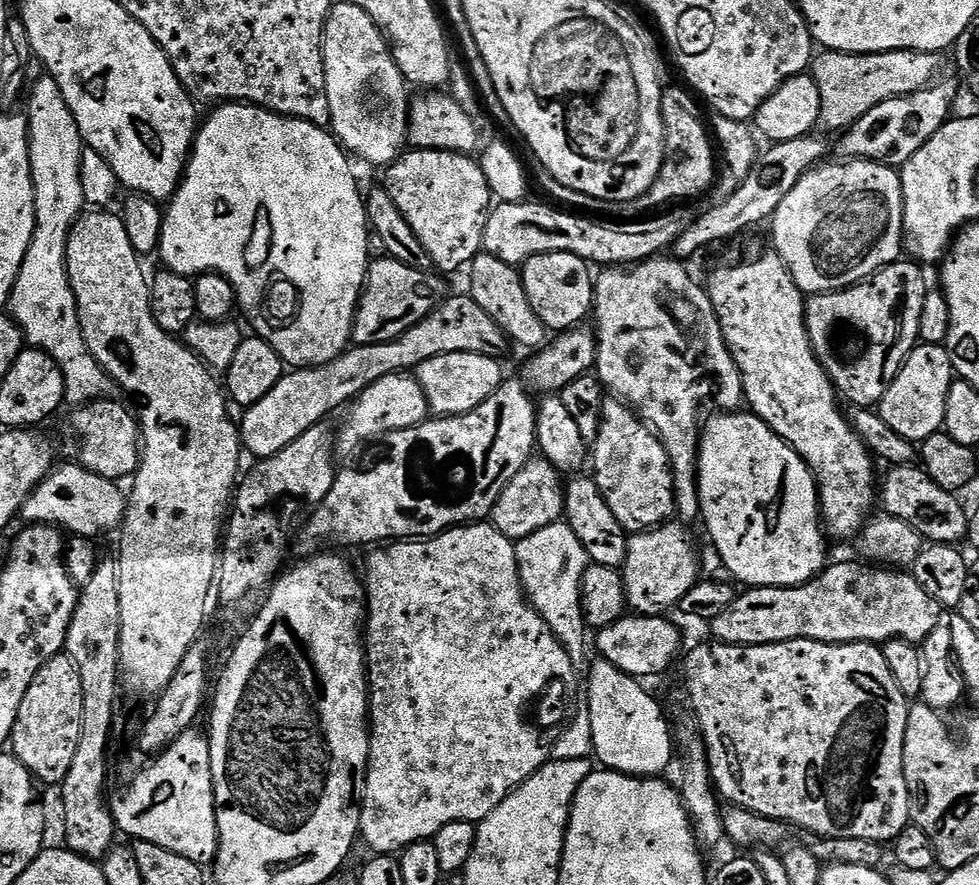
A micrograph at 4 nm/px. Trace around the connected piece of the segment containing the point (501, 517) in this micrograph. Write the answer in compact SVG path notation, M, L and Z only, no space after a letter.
M533 456L507 484L492 511L491 523L509 540L522 541L543 526L557 523L565 515L565 491L561 473L553 464L544 457Z

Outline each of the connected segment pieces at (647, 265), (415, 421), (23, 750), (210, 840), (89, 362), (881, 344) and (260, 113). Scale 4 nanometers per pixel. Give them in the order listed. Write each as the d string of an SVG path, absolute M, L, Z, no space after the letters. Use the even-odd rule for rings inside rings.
M653 258L643 261L632 267L608 266L603 269L604 272L595 277L594 280L594 317L596 316L596 328L594 335L596 338L596 367L595 375L599 376L600 383L615 399L624 401L629 408L636 411L637 416L644 421L660 437L664 448L668 452L668 457L672 462L672 477L676 479L676 516L681 521L694 522L700 520L700 495L696 485L696 454L700 451L700 434L702 431L702 421L705 419L706 411L704 407L707 404L713 404L716 410L736 410L745 403L744 387L738 366L730 354L730 350L724 341L722 326L716 317L716 311L712 305L712 299L709 298L705 285L699 284L690 273L687 272L685 265L675 258Z
M395 372L386 374L386 378L378 378L378 382L371 384L361 396L352 401L347 412L344 425L338 428L336 442L336 452L344 456L352 456L356 451L357 455L381 436L423 424L430 416L428 399L424 396L422 386L416 381L415 375L407 372Z
M67 654L52 656L38 670L14 722L10 748L37 781L59 786L74 762L84 721L84 695L78 666Z
M189 730L177 738L174 743L169 745L167 749L156 756L143 770L137 771L136 777L132 780L132 785L125 790L120 796L120 801L111 805L112 817L116 820L116 827L121 833L124 832L128 836L132 836L133 841L145 840L146 842L154 842L154 846L162 846L166 850L170 850L174 854L182 854L182 858L190 858L190 862L201 866L208 866L213 863L218 854L218 846L220 845L220 831L216 825L216 795L214 794L214 786L212 785L212 763L210 762L210 746L208 745L207 735L203 731Z
M47 74L41 77L32 93L31 88L27 93L26 109L36 229L12 287L10 315L24 331L24 339L31 347L40 348L54 358L64 374L65 401L79 406L111 397L114 381L86 346L66 266L66 246L72 227L86 208L80 181L80 155L86 145L80 139L78 122L74 122L74 114L70 114L70 106L66 106L58 82Z
M904 263L887 264L876 275L869 276L868 279L861 280L850 288L842 288L839 292L813 295L807 301L804 310L808 337L818 362L832 379L837 393L845 401L848 399L849 405L857 408L872 408L879 405L890 382L894 382L898 370L904 365L904 359L912 353L920 340L918 318L922 318L922 302L930 290L930 284L924 281L925 269L919 263Z
M224 102L208 121L199 125L196 142L188 157L188 167L184 169L184 179L180 181L172 199L163 209L164 225L158 249L158 257L165 269L189 278L202 272L216 272L225 276L236 291L239 311L248 315L257 337L265 340L275 350L285 365L297 368L313 368L319 364L338 358L349 347L352 340L352 323L356 321L356 309L360 307L360 295L364 292L364 281L368 278L370 259L367 254L367 240L370 233L368 210L365 197L360 197L356 176L352 173L353 161L339 140L331 131L321 125L305 120L293 120L291 116L279 116L254 104Z

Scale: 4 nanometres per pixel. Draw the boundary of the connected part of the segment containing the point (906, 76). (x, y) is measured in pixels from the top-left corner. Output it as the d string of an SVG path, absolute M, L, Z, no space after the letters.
M825 49L817 53L810 65L810 75L815 78L815 84L821 95L822 110L819 112L819 127L823 131L847 131L856 124L862 114L868 113L874 106L893 100L894 97L908 96L910 93L929 87L935 81L934 72L942 66L941 59L943 57L939 53L916 51L850 53Z

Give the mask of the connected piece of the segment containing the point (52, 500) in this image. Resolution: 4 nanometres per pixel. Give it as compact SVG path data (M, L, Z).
M79 462L68 464L65 468L57 467L49 472L48 477L28 495L22 516L28 524L51 524L54 528L59 528L72 536L86 536L96 538L100 528L119 529L124 523L126 513L126 496L120 493L121 485L114 480L107 480L98 474L91 472Z

